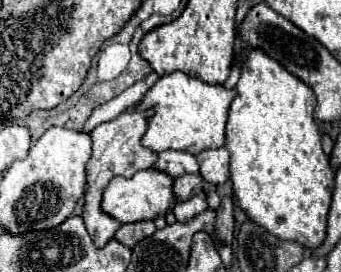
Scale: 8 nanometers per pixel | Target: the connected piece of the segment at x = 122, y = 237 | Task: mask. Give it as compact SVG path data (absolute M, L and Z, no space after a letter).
M145 220L145 222L135 222L135 224L123 224L123 226L115 232L115 238L117 238L121 244L133 248L137 242L141 242L141 240L147 238L147 236L151 236L153 232L155 232L155 224L149 222L149 220Z

